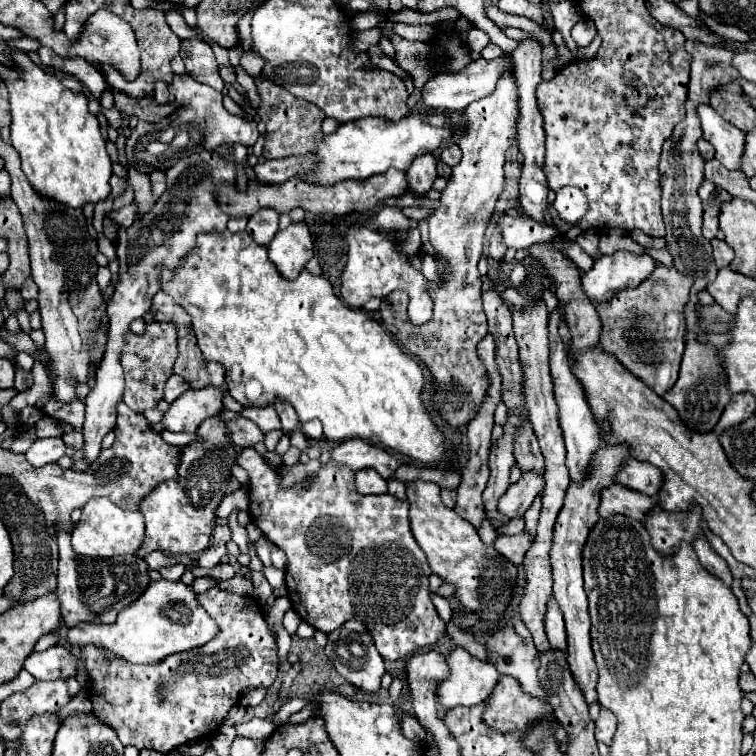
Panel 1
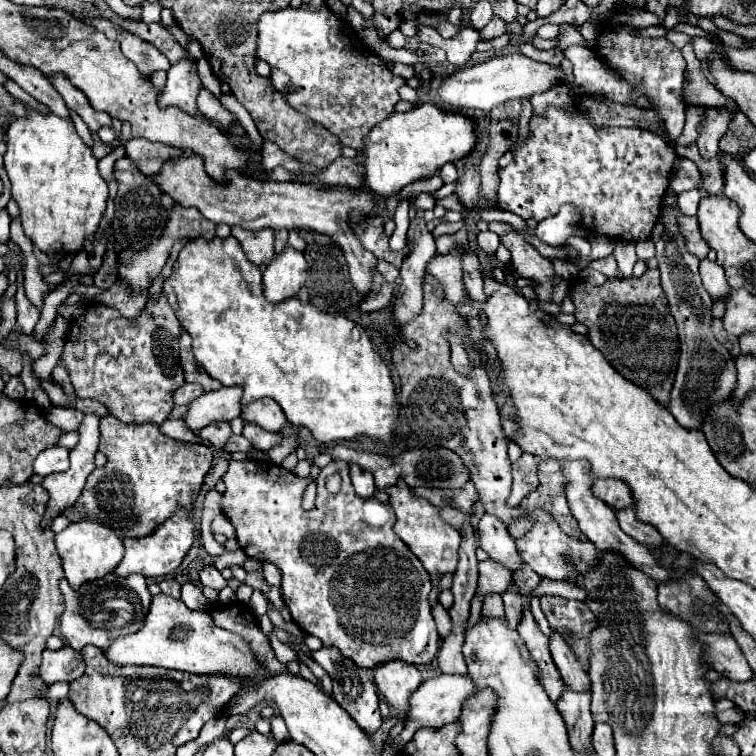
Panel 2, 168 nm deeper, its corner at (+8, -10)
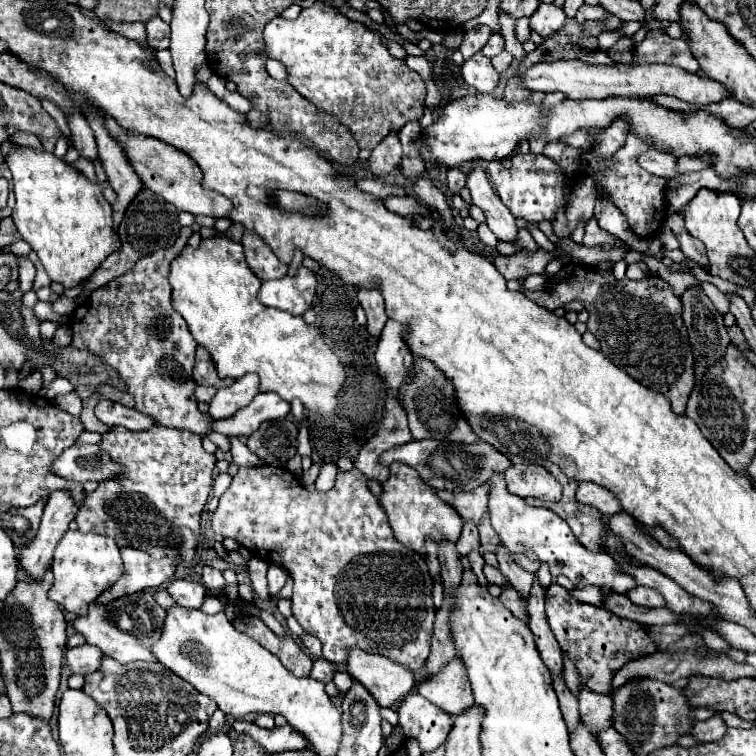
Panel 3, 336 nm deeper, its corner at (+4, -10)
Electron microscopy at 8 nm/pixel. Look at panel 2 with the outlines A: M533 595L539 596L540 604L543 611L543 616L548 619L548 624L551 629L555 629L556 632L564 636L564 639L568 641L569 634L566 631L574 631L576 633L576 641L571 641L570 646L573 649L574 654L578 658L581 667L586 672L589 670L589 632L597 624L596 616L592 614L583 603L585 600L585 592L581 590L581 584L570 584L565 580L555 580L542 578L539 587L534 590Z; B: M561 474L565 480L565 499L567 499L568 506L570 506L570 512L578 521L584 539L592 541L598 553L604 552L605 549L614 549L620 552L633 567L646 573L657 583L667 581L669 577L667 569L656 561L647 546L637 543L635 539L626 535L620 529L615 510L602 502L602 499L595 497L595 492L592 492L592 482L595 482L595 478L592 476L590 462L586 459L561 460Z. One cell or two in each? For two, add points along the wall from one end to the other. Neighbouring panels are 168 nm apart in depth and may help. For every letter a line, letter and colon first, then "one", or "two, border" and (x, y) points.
A: two, border (539, 596), (544, 593), (552, 593), (582, 601)
B: one

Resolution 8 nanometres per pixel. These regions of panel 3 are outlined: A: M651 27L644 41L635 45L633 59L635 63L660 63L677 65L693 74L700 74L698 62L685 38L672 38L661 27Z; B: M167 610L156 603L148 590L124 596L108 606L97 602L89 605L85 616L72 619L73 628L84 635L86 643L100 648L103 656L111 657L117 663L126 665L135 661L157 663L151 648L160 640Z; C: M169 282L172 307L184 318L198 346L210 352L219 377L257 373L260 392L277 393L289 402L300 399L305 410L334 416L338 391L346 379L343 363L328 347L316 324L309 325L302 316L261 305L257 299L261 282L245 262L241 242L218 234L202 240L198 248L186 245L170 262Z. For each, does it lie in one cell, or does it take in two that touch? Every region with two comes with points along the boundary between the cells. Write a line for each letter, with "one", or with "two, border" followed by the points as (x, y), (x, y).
A: one
B: one
C: one

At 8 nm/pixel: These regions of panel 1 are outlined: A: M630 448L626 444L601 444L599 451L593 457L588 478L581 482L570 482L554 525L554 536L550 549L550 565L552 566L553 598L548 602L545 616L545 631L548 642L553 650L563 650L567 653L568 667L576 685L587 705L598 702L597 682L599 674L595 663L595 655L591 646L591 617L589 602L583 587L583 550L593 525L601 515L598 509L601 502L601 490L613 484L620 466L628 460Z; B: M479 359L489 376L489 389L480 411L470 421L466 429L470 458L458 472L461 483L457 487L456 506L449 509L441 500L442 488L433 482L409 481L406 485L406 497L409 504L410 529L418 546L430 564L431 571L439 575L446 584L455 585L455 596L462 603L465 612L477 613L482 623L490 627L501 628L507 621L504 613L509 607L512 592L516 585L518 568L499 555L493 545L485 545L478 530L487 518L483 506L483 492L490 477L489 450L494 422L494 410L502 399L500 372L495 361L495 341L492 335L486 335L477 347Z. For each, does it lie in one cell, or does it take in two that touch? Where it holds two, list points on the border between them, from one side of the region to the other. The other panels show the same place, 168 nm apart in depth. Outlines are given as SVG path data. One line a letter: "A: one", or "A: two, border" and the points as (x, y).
A: two, border (552, 598), (555, 600), (563, 616), (567, 652)
B: two, border (453, 508), (459, 516), (467, 520), (477, 530)

